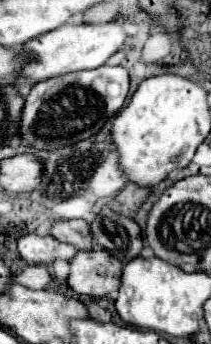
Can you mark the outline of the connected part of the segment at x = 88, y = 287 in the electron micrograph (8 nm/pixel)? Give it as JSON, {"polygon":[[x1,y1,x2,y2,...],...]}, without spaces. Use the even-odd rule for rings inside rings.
{"polygon":[[106,250,78,252,70,262,68,286,80,296,104,298,120,288,120,276,122,264]]}

